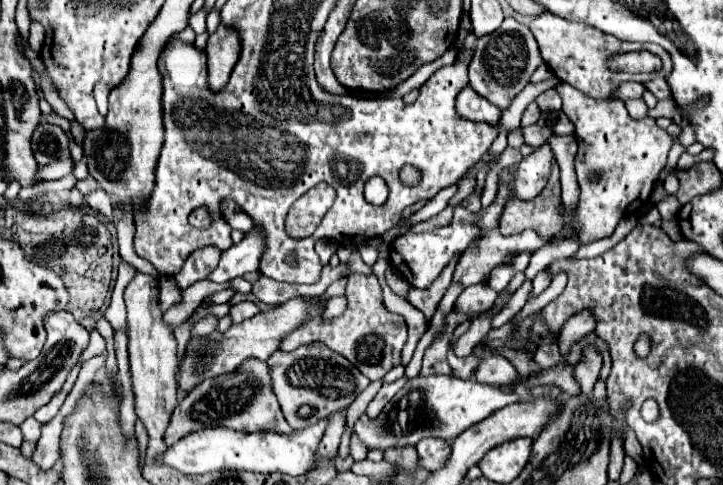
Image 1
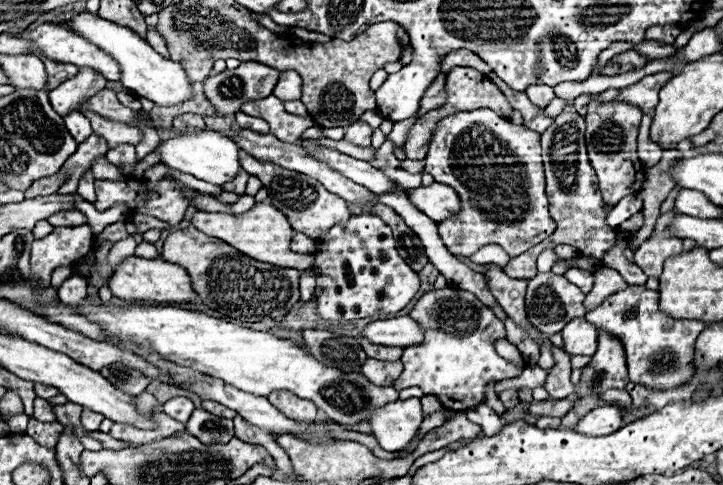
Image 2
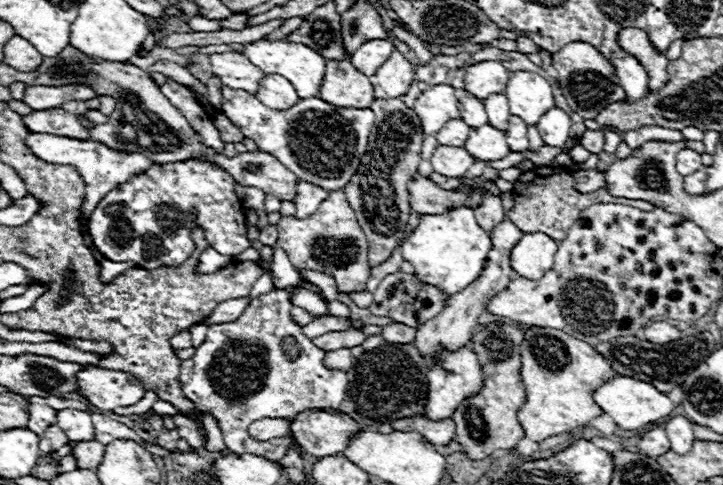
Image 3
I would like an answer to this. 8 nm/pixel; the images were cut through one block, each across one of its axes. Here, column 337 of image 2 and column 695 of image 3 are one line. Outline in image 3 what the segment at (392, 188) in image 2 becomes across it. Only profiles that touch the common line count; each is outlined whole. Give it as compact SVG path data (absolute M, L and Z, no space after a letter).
M684 148L684 150L680 150L680 154L676 156L676 168L678 168L678 172L680 172L682 176L688 176L688 174L696 172L700 166L702 166L700 154L698 154L696 150L692 150L692 148Z

